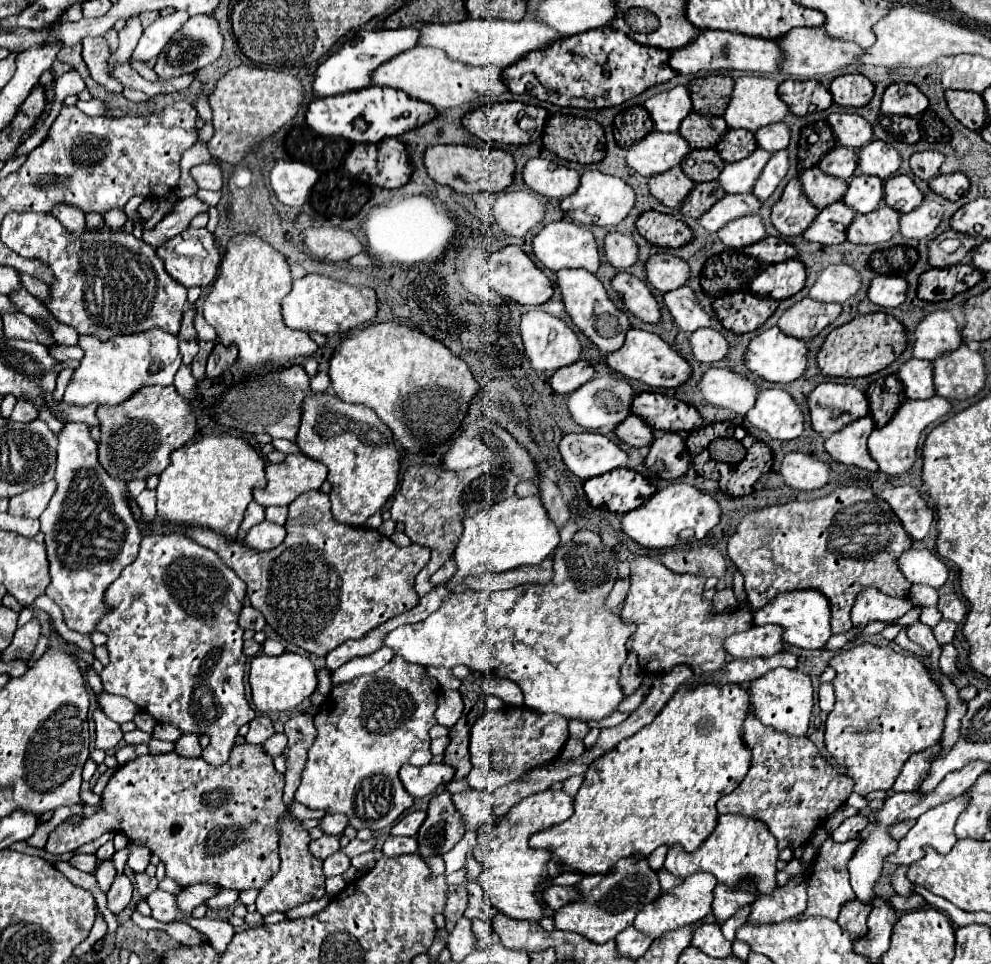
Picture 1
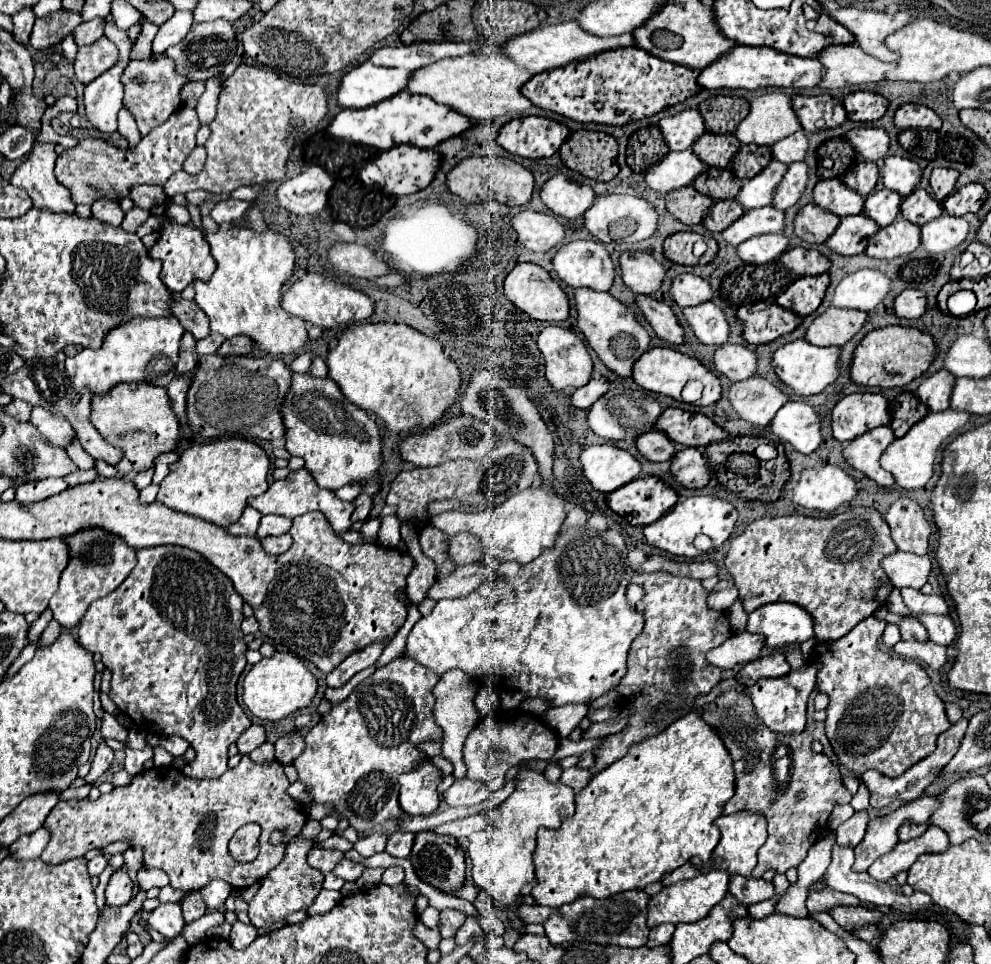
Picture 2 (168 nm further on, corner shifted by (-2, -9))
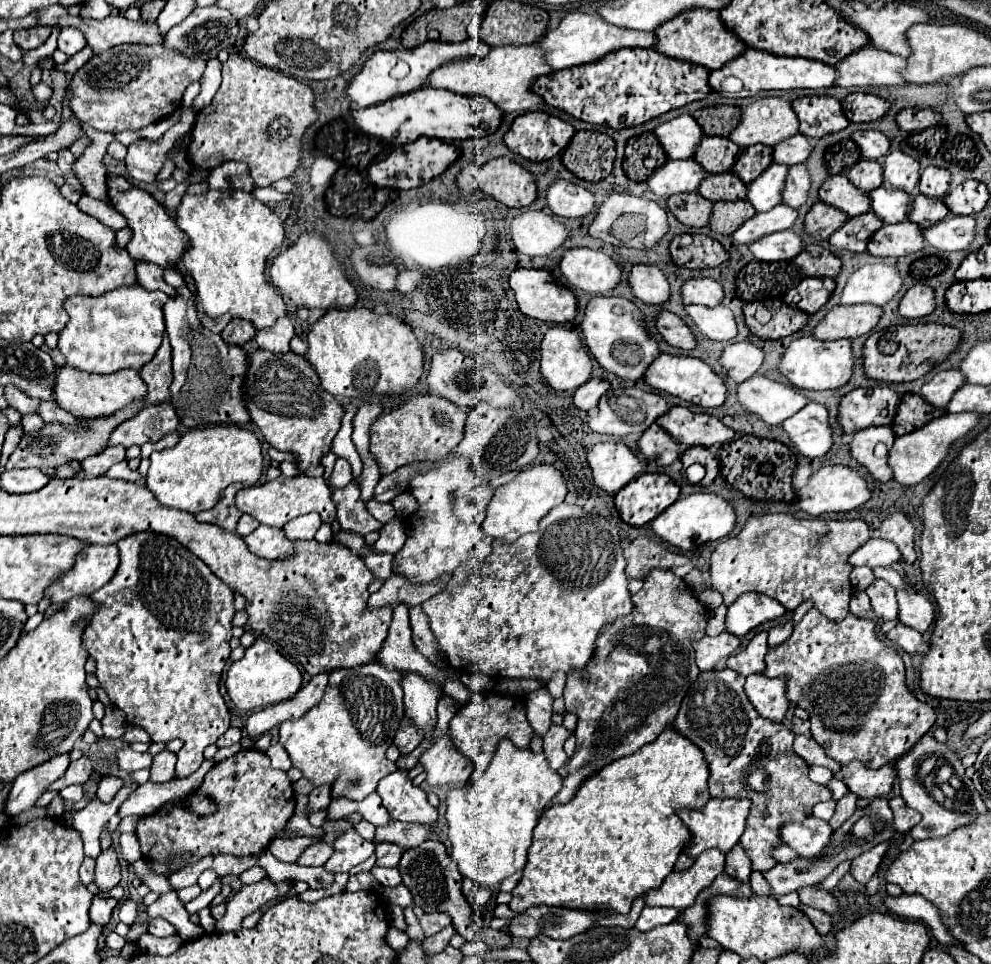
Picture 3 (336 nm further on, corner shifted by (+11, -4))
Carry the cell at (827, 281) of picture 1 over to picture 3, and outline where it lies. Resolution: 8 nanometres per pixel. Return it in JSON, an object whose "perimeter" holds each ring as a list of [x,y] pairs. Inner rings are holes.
{"perimeter":[[[873,263],[863,265],[849,277],[839,301],[841,305],[857,305],[857,303],[885,305],[899,289],[901,279],[895,267],[889,267],[885,263]]]}

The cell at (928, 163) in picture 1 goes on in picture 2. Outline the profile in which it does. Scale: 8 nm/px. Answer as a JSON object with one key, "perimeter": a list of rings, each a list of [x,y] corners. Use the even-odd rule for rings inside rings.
{"perimeter":[[[936,168],[936,170],[932,170],[930,186],[932,186],[934,196],[936,196],[938,200],[948,198],[948,196],[954,192],[956,178],[958,178],[958,172],[956,172],[956,170],[948,170],[948,168]]]}

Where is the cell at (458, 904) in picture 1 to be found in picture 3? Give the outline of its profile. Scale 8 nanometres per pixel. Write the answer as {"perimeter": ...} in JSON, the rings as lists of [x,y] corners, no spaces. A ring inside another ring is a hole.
{"perimeter":[[[427,913],[419,919],[419,923],[421,923],[425,935],[431,937],[431,935],[439,933],[443,927],[451,925],[451,915],[447,915],[447,913]]]}

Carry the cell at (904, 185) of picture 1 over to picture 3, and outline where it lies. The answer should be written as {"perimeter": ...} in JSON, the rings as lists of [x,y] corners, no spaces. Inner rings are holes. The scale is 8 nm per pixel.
{"perimeter":[[[917,195],[917,197],[913,197],[913,203],[911,203],[909,221],[917,223],[919,227],[927,227],[927,225],[933,225],[939,219],[943,219],[947,213],[949,211],[947,211],[945,203],[941,203],[941,199]]]}

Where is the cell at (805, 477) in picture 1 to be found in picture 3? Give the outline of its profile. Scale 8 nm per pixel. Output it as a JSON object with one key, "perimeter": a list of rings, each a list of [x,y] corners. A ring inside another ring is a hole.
{"perimeter":[[[825,465],[819,471],[815,471],[809,479],[809,483],[801,489],[797,489],[797,505],[807,511],[811,517],[819,517],[823,513],[831,511],[851,511],[863,505],[871,497],[869,483],[853,469],[845,465]]]}

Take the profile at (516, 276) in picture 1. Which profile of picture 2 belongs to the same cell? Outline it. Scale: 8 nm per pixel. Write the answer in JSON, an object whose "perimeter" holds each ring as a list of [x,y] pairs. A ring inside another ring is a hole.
{"perimeter":[[[522,262],[518,264],[504,280],[504,294],[520,308],[524,310],[528,316],[536,318],[536,320],[544,320],[544,322],[564,322],[570,316],[570,302],[566,292],[560,288],[558,282],[554,282],[550,278],[550,274],[536,266],[536,264],[528,264]]]}

